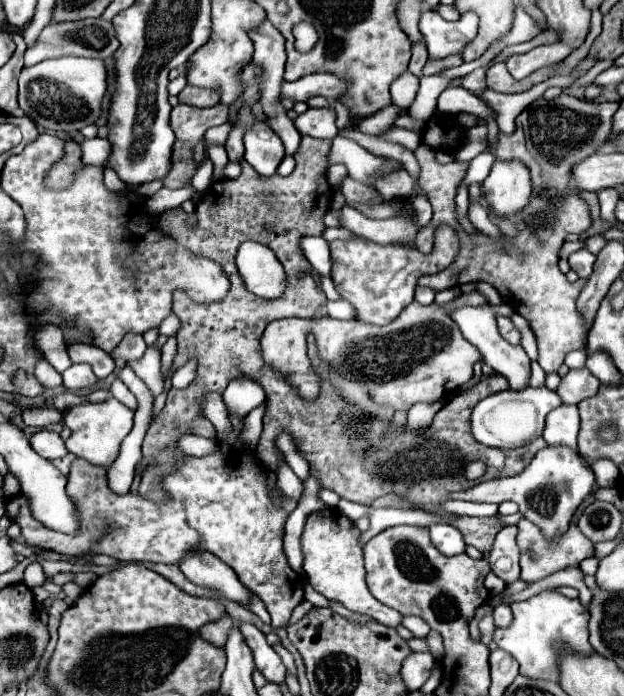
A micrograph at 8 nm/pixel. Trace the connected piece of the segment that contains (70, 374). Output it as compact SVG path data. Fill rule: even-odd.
M86 363L68 367L62 373L62 379L66 389L90 389L96 383L96 375L92 373L92 367Z

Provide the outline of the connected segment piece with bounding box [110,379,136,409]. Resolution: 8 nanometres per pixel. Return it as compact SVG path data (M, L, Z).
M114 379L110 391L112 391L112 395L114 395L120 403L124 403L124 405L130 407L130 409L136 409L136 399L134 399L134 395L130 393L130 389L128 389L120 379Z

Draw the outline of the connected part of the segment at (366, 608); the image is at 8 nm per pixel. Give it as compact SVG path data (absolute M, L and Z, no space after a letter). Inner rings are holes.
M324 509L310 513L300 543L304 553L304 571L310 579L310 585L326 599L342 603L348 611L368 615L386 627L398 627L402 623L402 615L376 601L376 597L368 591L364 555L358 537L360 531L338 509Z

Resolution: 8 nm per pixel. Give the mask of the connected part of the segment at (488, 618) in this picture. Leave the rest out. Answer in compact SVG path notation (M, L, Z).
M488 613L488 615L484 615L482 619L480 619L480 623L478 623L478 627L480 627L480 631L482 631L482 641L488 645L490 641L492 641L492 635L494 635L494 617L492 617L492 613Z

